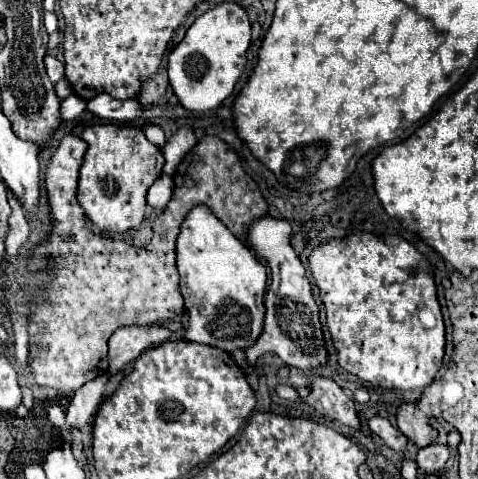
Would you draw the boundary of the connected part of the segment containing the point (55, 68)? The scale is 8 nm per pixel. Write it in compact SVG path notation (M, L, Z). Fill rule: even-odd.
M46 56L44 58L44 62L46 62L46 72L48 72L48 76L50 76L50 80L56 84L60 78L64 78L64 62L60 62L58 58L54 58L54 56Z

